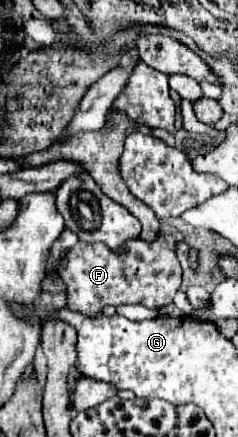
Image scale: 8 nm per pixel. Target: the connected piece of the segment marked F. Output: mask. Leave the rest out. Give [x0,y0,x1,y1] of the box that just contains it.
[59,235,182,317]

